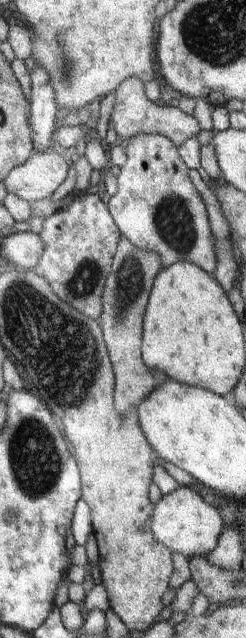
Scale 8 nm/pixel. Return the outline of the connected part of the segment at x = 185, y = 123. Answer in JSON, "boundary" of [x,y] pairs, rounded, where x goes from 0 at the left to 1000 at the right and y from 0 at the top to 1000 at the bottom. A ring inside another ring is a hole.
{"boundary":[[[553,119],[512,124],[467,147],[467,163],[447,177],[447,191],[476,210],[480,223],[508,224],[541,213],[565,210],[654,210],[691,215],[707,226],[732,229],[768,216],[805,213],[821,199],[805,187],[772,176],[748,174],[732,166],[667,165],[650,158],[614,160],[593,150],[585,130]]]}

